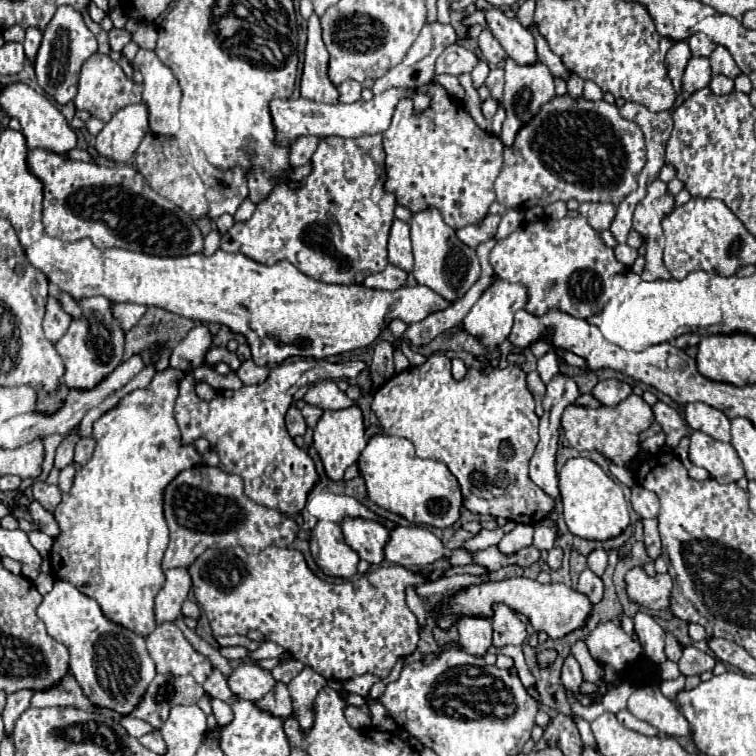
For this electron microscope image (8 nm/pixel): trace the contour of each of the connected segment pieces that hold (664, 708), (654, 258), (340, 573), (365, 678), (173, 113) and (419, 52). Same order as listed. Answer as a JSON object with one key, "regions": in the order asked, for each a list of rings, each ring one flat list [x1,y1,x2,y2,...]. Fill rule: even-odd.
{"regions":[[[637,687,629,697,627,709,641,721,651,723,663,735,669,737,689,737,691,727,687,719,679,713,677,705,663,697,657,687]],[[655,179,647,185,647,195,639,201,635,215,633,215,633,229,645,239,645,269,641,279,643,281,657,281,669,279,671,273,667,271,663,261,665,237,661,222,675,209,675,197,667,191,667,183]],[[317,521,310,533,309,547,315,563,325,575,347,579,357,573,359,557,345,543,339,523]],[[361,675,361,677,353,677,345,683,345,689,349,693,357,693,361,697,367,697,369,695,369,689,373,687,373,683,377,683,379,679,373,677,373,675]],[[139,49,133,63,143,73,143,103,149,109,149,131,155,135,167,135,173,137,179,131,179,103,181,103,181,87,177,79,173,77,171,69,161,65,159,57,153,51]],[[439,21,425,23,425,27,421,29,419,37,415,39,415,43,411,45,409,53,405,55,405,59,403,59,397,67,393,67,393,69,391,69,385,77,381,77,381,79,377,79,377,81,375,81,375,85,373,85,375,95,377,95,377,93,381,93,381,91,387,91,387,89,391,89,391,87,405,87,405,89,413,89,413,87,421,87,421,85,425,85,425,83,429,83,429,81,437,81,445,87,445,89,448,89,447,93,450,97,457,101,462,101,465,91,456,76,445,75,443,77,433,73,433,61,435,61,435,59,443,53,443,49,445,49,447,45,453,45,453,43,455,43,455,39,457,39,457,35,453,35,453,27,451,27,449,23,447,23,447,25,445,25,445,23,439,23]]]}

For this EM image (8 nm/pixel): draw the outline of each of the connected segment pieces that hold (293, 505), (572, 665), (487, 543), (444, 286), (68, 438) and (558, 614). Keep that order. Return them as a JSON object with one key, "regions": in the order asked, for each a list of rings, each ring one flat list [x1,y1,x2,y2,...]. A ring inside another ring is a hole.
{"regions":[[[301,359,301,361,289,363,289,365,273,367,269,377,259,385,243,385,237,391,231,391,231,389,217,391,211,401,203,401,197,397,197,393,193,389,193,385,195,385,193,373,185,371,185,377,179,381,179,397,177,397,177,405,175,405,175,419,177,419,177,425,181,429,181,445,191,445,195,439,205,437,209,441,211,449,219,455,219,469,229,473,229,475,239,475,245,483,245,495,249,499,253,499,255,503,265,505,269,509,277,509,277,511,287,513,287,515,297,515,303,511,307,495,317,485,319,473,317,473,315,463,309,457,309,453,299,449,285,429,285,413,291,407,293,393,307,383,317,383,323,379,357,377,363,369,365,369,363,361,347,361,347,363,337,365,337,363,329,363,325,359,321,359,321,361]],[[567,655,565,661,563,661,563,669,561,669,561,681,567,689,571,689,577,699,583,703,583,705,589,705,589,699,585,695,579,693,579,685,583,681,583,675,581,675,581,667,577,663,577,659,573,655]],[[509,520,505,526,499,527,493,531,483,529,481,533,477,533,475,537,471,537,471,539,465,541,465,549,469,549,469,551,475,553,477,549,487,549,487,547,491,547,491,545,497,545,497,543,501,541,501,537,514,529,515,526,516,523]],[[435,207,417,211,409,225,411,225,411,243,413,243,413,257,415,257,413,275,417,283,427,285,447,301,459,301,481,275,475,249,467,247,457,239,455,229,443,221,439,209]],[[75,427,71,433,67,433,61,441,61,445,57,447,57,453,55,453,55,467,57,469,63,469,67,465,73,463,73,447,75,443,79,441,79,427]],[[513,577,513,579,503,579,503,581,485,581,479,585,469,585,469,587,461,589,459,593,447,597,447,607,443,607,439,611,435,623,439,629,447,631,463,615,491,619,495,603,505,603,511,611,525,615,535,631,545,631,551,639,559,639,563,635,567,635,569,631,575,631,581,625,585,625,589,611,591,611,589,599,581,597,581,593,573,591,571,587,567,587,563,583,543,585,529,577]]]}

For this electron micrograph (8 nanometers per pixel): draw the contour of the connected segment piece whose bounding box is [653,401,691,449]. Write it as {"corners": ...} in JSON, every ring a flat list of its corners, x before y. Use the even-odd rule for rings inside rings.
{"corners":[[659,401,659,403,653,405,653,413,655,413,655,421,661,425,661,429,663,429,665,437,667,437,665,443,671,449,675,449,683,437,689,437,691,435,689,429,685,427,681,415,671,405]]}

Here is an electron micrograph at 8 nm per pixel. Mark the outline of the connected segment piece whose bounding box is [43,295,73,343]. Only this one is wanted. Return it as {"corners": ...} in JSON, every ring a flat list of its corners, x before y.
{"corners":[[51,295,49,301,47,301,47,313,45,313,45,319,43,319,45,337,47,337,51,343,57,343,57,339,61,339,61,337,67,333,71,321,73,321,73,319,61,309,57,297]]}

